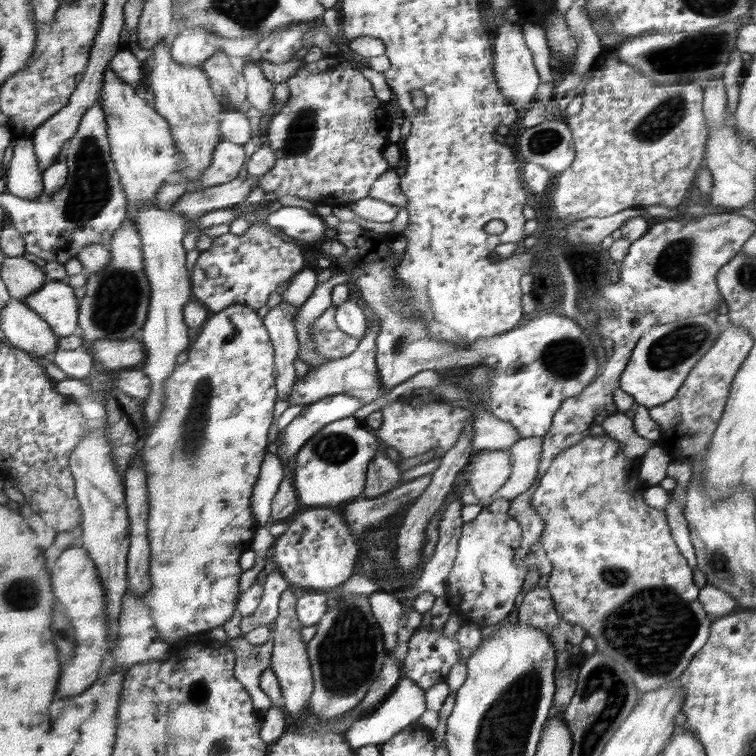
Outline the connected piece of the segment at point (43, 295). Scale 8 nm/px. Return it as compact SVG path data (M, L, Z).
M64 280L45 283L23 302L35 310L59 337L70 336L78 326L78 300Z

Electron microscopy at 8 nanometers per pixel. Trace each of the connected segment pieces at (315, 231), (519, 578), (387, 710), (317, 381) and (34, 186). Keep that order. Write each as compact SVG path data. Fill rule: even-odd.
M282 206L276 212L270 213L265 222L304 245L328 240L328 227L323 218L300 206Z
M483 507L478 516L463 523L457 556L448 575L447 602L465 624L474 623L481 629L504 620L512 608L516 594L526 578L526 566L536 565L541 554L528 554L520 564L514 564L514 552L522 546L523 528L508 513L492 513Z
M408 677L400 679L394 690L385 700L382 700L380 706L375 711L370 712L368 716L354 721L354 725L350 726L348 732L345 734L350 746L357 749L361 746L368 746L368 744L380 746L386 740L390 740L394 734L398 734L406 726L410 726L412 722L416 722L426 710L425 690L419 687Z
M376 313L366 316L366 333L359 340L359 345L354 352L344 358L328 360L318 365L318 368L309 368L308 373L300 379L296 377L290 393L288 393L288 402L283 407L301 408L303 405L309 405L328 395L347 394L354 395L364 399L364 405L370 404L373 400L390 392L380 384L378 368L376 368L376 342L375 338L380 332L380 319Z
M31 138L16 140L15 154L10 163L4 180L7 190L28 200L40 197L43 194L43 174Z

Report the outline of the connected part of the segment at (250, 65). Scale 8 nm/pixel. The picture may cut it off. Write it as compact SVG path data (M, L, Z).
M246 62L244 64L244 78L247 86L246 104L254 106L263 112L264 115L274 115L276 103L273 102L275 96L275 84L268 81L262 75L256 62Z

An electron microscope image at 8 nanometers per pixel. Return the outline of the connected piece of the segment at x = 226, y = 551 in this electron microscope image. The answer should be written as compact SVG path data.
M232 304L232 306L226 306L222 312L213 313L212 318L204 323L198 338L189 345L188 359L184 363L176 365L164 383L162 412L148 433L148 438L145 439L142 460L144 460L148 498L151 503L150 516L148 517L148 538L151 540L152 588L149 590L150 593L146 594L145 600L150 606L150 616L154 620L154 626L156 626L165 648L184 636L206 630L210 631L216 626L223 626L236 612L236 601L240 596L240 575L243 572L239 562L242 555L251 550L255 534L261 527L254 526L256 519L254 519L254 513L250 508L250 498L260 475L261 462L266 458L268 432L270 432L270 426L274 420L272 410L274 410L274 402L276 402L276 388L274 388L274 376L272 376L274 368L272 366L274 366L274 348L272 348L271 337L262 318L258 316L256 310L252 310L248 306Z

